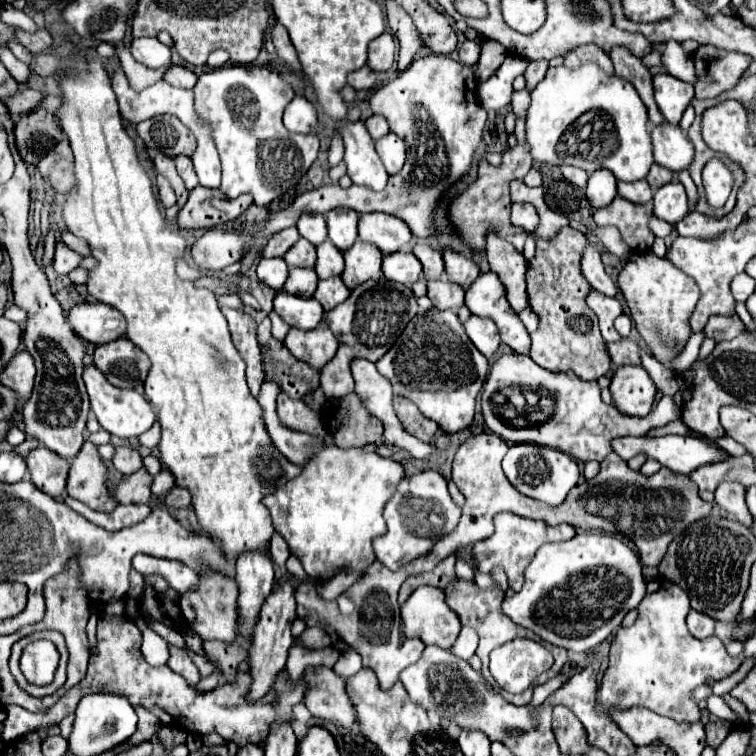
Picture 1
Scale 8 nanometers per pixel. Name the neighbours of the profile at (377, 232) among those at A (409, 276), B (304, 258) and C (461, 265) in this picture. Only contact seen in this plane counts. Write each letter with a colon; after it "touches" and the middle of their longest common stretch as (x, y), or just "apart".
A: touches (391, 253)
B: apart
C: apart

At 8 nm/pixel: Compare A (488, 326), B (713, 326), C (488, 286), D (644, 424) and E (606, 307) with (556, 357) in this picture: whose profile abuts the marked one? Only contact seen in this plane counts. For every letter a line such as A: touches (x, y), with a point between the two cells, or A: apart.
A: apart
B: apart
C: touches (530, 345)
D: touches (560, 371)
E: touches (595, 315)

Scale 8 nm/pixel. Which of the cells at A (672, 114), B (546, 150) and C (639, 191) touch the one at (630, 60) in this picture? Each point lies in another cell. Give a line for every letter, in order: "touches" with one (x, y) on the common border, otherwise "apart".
A: touches (655, 100)
B: touches (637, 93)
C: apart

